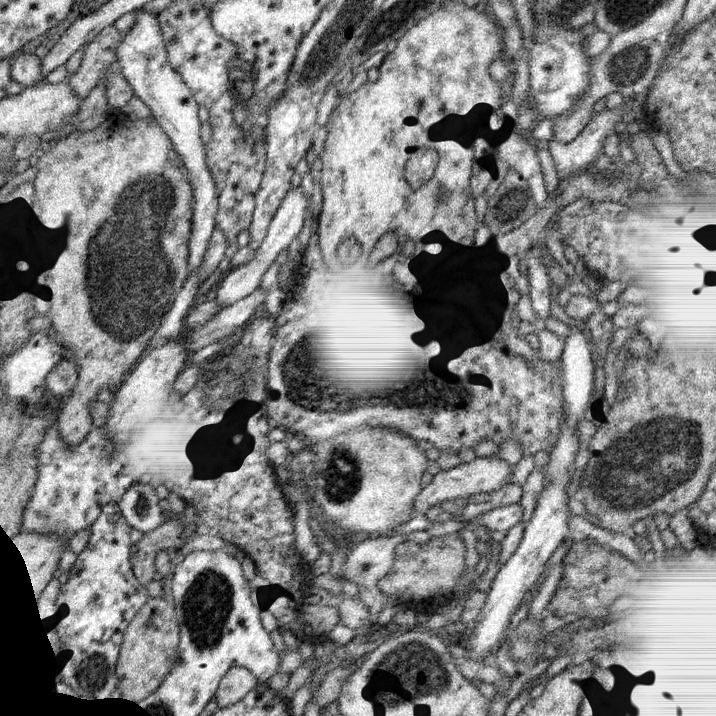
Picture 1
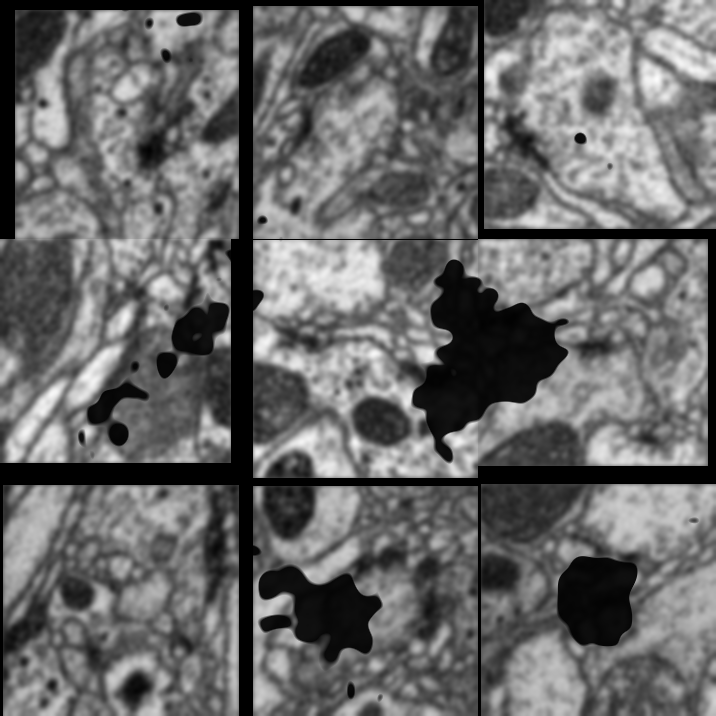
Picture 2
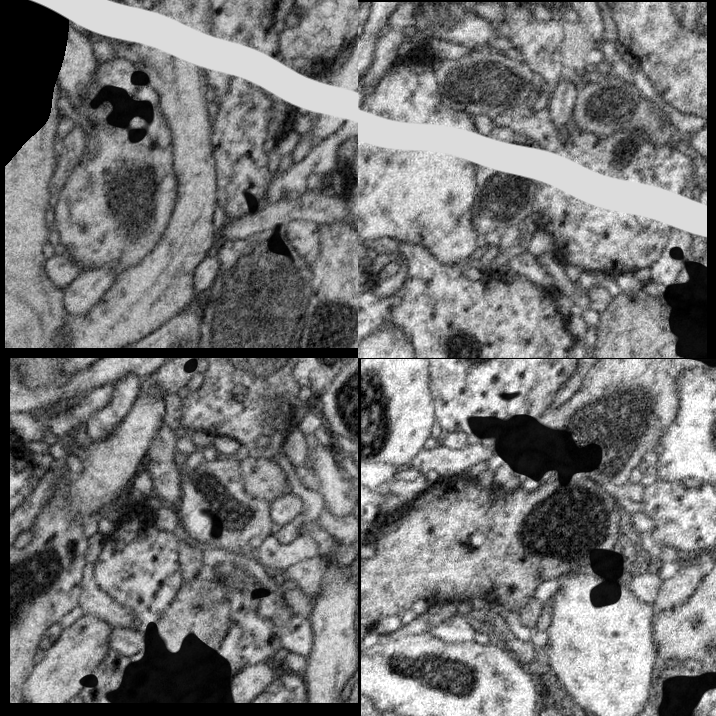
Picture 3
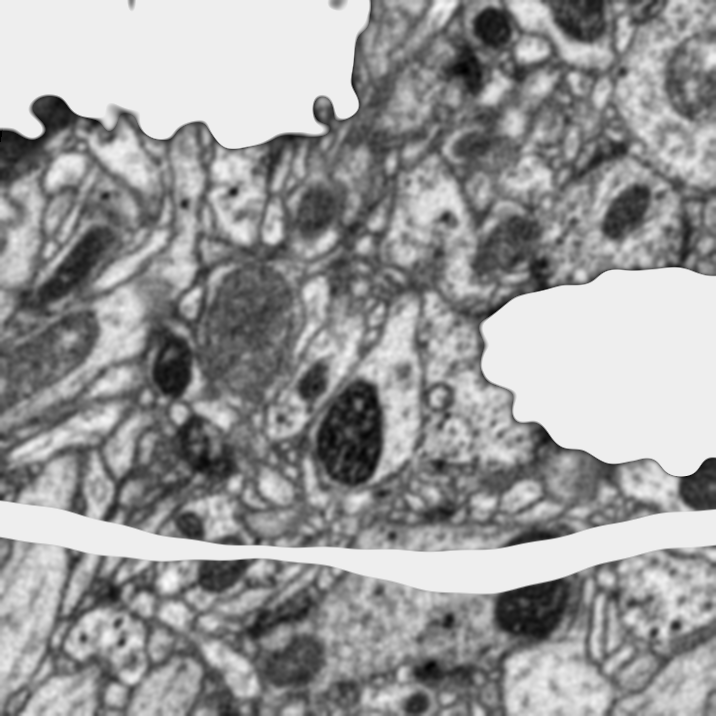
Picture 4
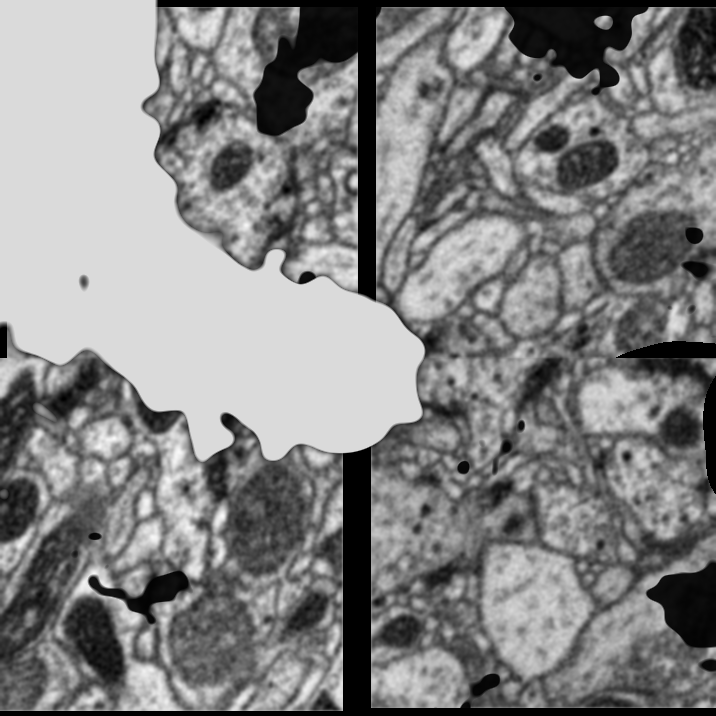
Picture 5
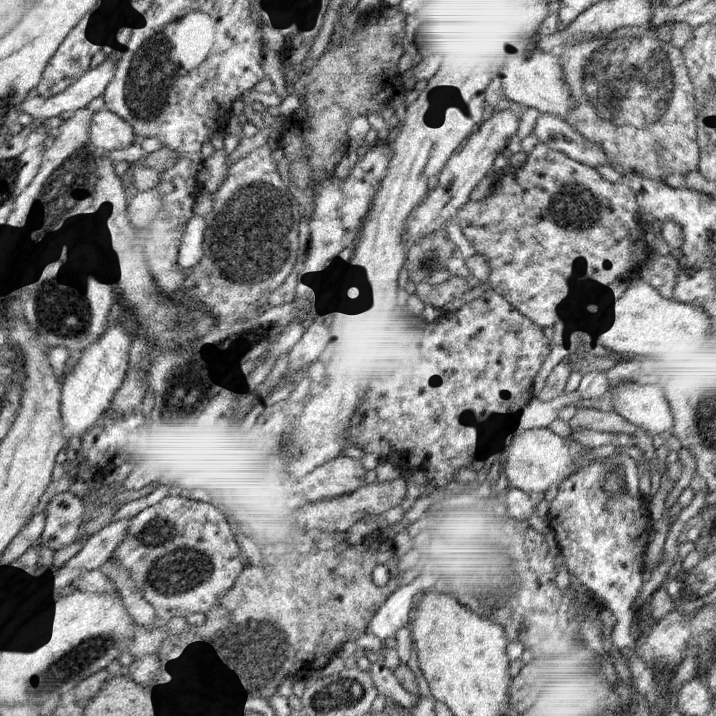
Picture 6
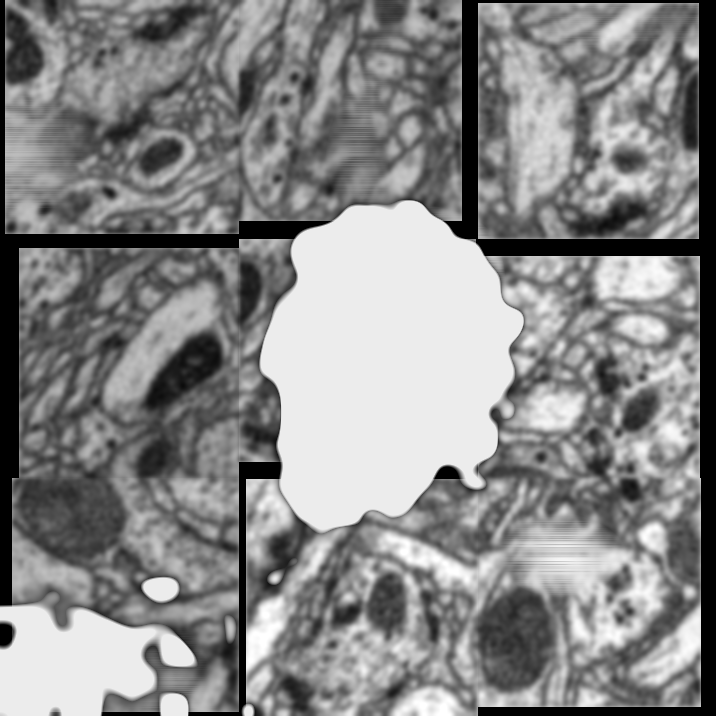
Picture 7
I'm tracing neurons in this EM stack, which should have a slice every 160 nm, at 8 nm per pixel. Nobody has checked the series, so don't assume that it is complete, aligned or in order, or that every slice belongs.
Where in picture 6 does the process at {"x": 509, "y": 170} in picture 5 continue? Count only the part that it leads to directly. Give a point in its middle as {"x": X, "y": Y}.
{"x": 66, "y": 515}

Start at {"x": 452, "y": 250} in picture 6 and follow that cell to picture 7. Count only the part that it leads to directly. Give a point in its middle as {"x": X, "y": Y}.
{"x": 671, "y": 696}

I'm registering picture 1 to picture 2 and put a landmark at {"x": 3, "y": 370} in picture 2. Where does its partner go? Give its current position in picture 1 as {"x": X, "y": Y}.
{"x": 98, "y": 333}

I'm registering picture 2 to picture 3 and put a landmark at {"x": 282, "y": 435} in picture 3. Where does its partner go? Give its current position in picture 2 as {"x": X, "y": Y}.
{"x": 184, "y": 535}

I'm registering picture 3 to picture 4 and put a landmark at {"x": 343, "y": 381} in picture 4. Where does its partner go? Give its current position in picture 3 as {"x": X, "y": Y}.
{"x": 352, "y": 338}

